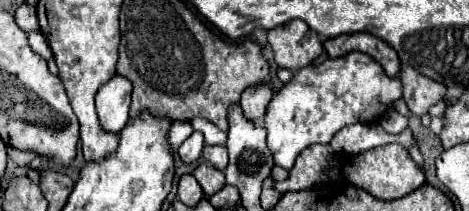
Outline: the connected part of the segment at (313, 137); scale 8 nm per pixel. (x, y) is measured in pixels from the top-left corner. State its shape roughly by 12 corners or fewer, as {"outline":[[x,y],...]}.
{"outline":[[360,51],[302,67],[264,115],[276,165],[402,99]]}

